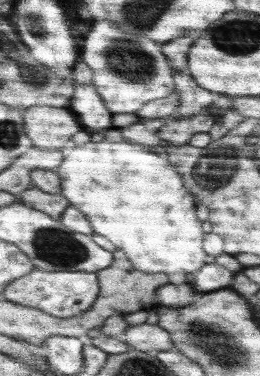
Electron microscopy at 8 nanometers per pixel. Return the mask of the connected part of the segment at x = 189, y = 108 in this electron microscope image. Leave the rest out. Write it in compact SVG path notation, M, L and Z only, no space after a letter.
M184 68L183 70L174 70L174 83L176 83L176 93L182 99L182 105L176 109L176 113L172 117L190 117L200 113L202 109L208 109L212 101L216 99L214 93L210 93L207 89L202 89L198 83L192 81L189 71Z

